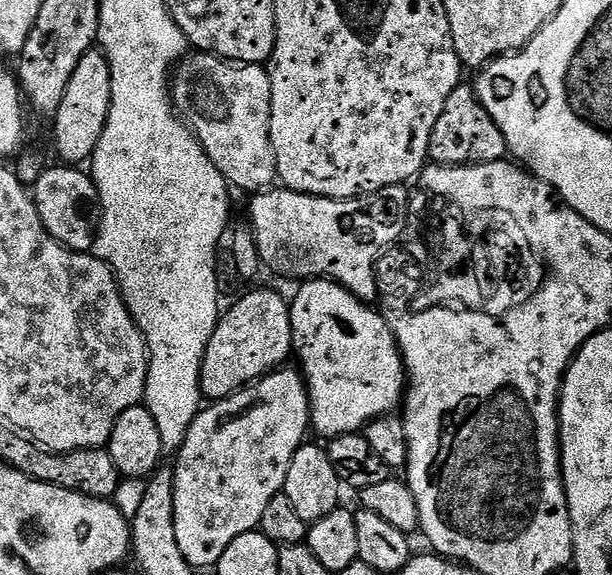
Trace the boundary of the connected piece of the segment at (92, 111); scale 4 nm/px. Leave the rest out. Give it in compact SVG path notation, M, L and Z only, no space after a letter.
M94 48L87 52L87 56L83 56L83 60L79 60L75 73L71 76L71 84L67 84L67 92L63 92L63 100L51 118L53 142L57 145L57 154L61 157L58 159L62 163L85 164L92 159L103 136L103 128L107 128L110 108L111 68L100 49Z

